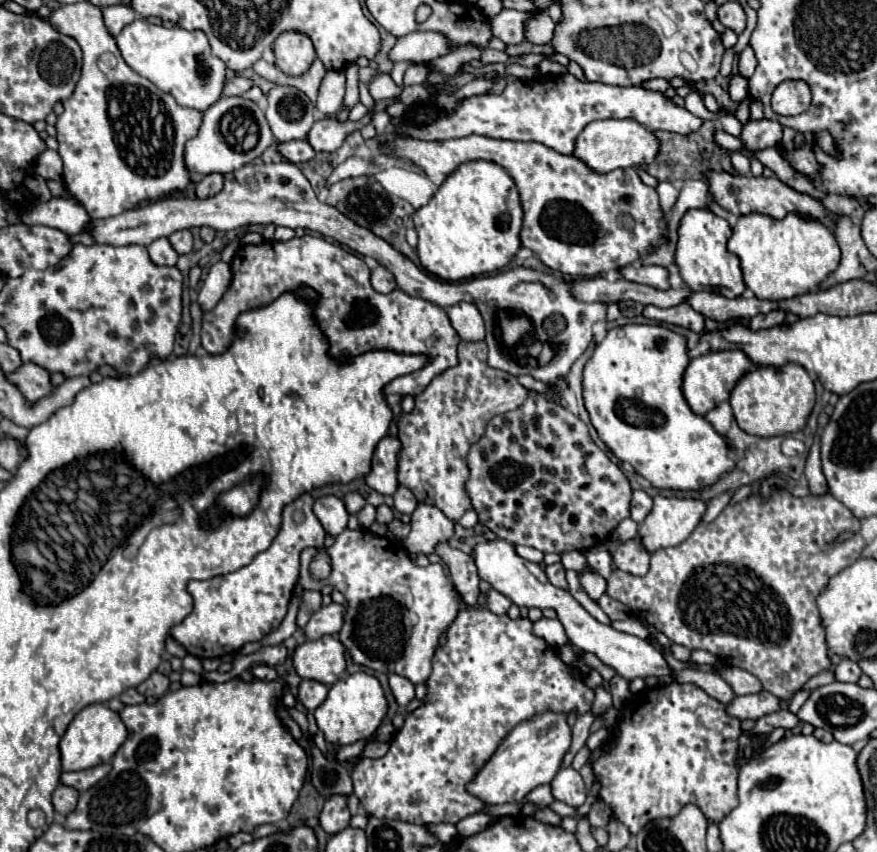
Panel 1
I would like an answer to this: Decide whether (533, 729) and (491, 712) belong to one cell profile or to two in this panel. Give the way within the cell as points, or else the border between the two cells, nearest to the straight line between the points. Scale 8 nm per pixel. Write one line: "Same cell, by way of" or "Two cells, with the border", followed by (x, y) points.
Two cells, with the border (483, 768), (483, 765), (487, 763), (491, 755), (499, 748), (503, 739), (519, 723), (524, 723), (535, 715), (546, 712), (560, 713), (566, 716)

